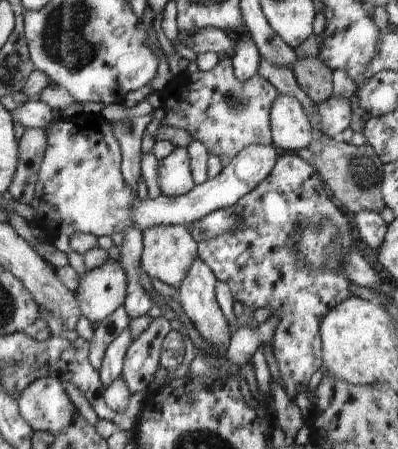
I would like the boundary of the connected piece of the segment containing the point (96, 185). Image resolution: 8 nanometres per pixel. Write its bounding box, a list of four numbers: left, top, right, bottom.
[30,112,279,237]

